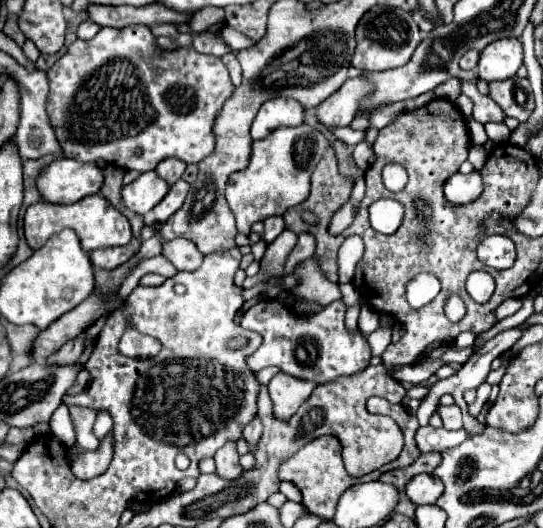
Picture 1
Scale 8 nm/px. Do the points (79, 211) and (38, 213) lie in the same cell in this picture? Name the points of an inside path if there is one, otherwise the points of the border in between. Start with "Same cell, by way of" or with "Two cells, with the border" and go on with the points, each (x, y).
Same cell, by way of (58, 218)

